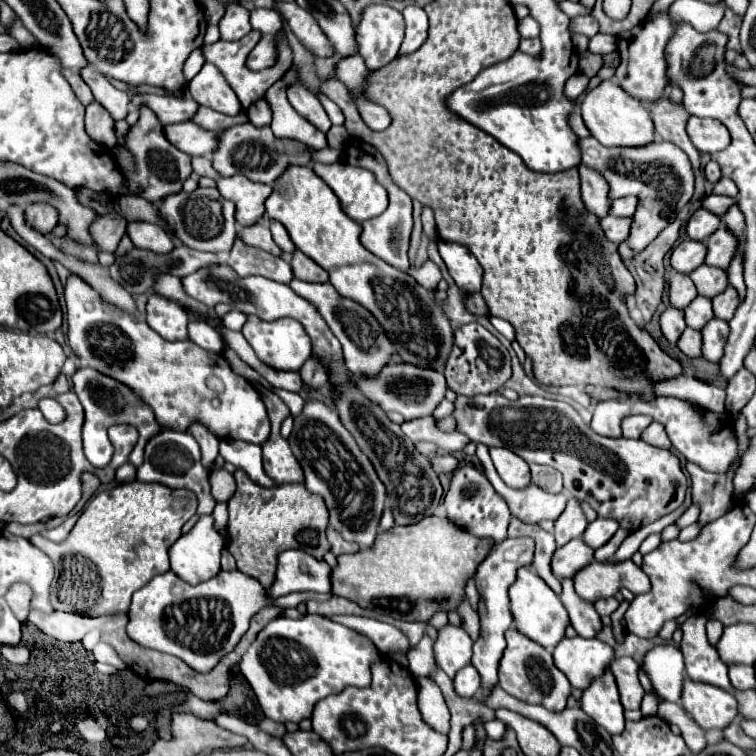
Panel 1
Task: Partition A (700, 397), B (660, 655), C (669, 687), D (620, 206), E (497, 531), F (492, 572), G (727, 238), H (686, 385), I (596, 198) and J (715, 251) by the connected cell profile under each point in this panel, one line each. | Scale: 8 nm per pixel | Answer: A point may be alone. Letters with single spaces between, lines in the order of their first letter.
A H
B C
D
E
F
G J
I

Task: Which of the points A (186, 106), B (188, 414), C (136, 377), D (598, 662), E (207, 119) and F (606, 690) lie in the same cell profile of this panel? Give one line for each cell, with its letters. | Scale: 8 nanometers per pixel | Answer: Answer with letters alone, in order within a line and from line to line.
A
B C
D
E
F

